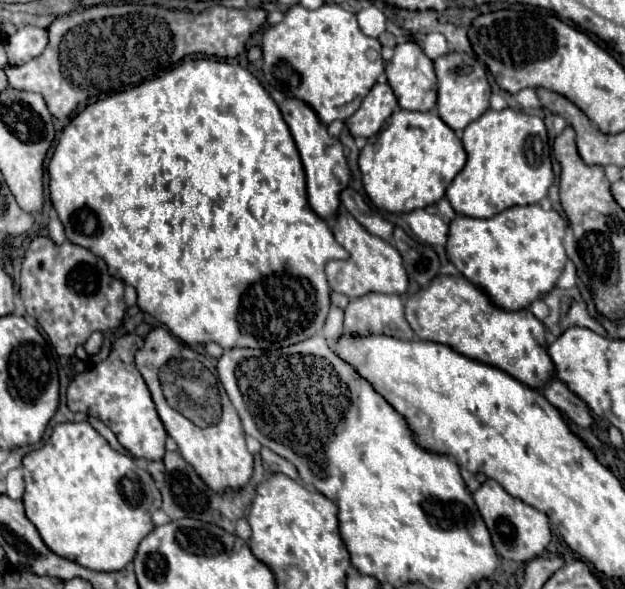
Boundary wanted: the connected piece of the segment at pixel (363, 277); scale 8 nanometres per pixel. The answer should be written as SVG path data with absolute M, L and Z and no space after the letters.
M339 210L333 218L333 236L349 252L349 260L329 260L325 264L325 274L331 290L341 292L349 298L359 298L367 292L385 292L385 294L403 294L409 286L407 272L399 252L387 244L383 238L369 234L347 210Z

